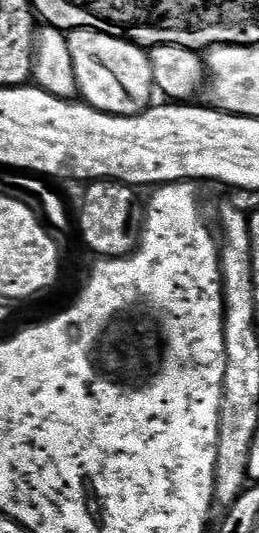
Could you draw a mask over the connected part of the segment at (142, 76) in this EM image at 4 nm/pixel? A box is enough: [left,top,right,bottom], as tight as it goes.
[67,30,155,116]

